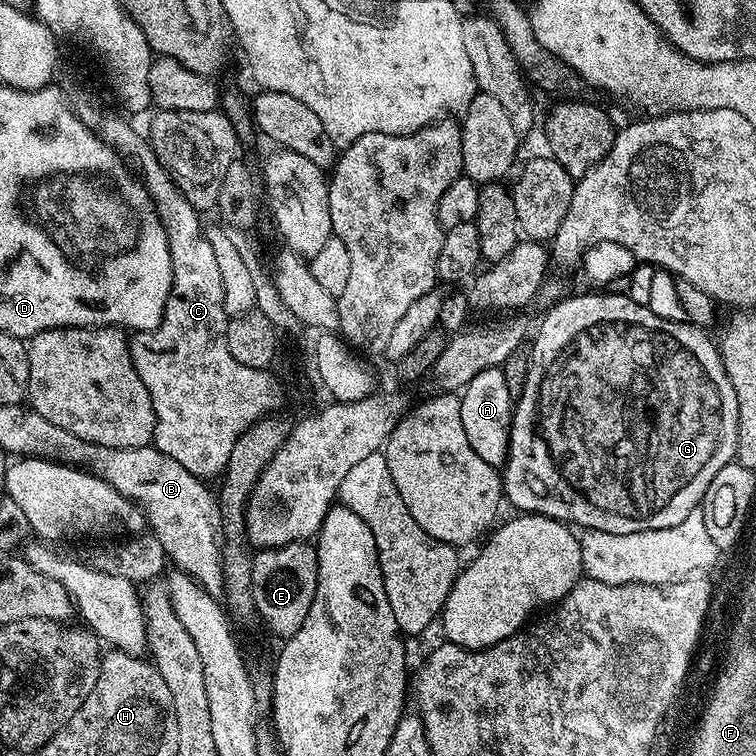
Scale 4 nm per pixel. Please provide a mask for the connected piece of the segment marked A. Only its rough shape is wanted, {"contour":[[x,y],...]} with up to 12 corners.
{"contour":[[482,370],[460,396],[462,430],[482,462],[503,465],[514,388]]}

